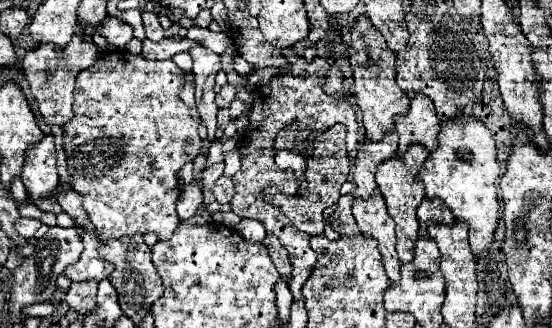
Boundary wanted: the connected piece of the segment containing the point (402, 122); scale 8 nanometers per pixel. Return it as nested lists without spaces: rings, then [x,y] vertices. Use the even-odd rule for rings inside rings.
[[[416,92],[408,112],[396,118],[396,132],[400,136],[398,154],[404,154],[404,150],[408,150],[408,146],[414,142],[424,144],[426,148],[438,148],[440,120],[434,104],[422,92]]]

